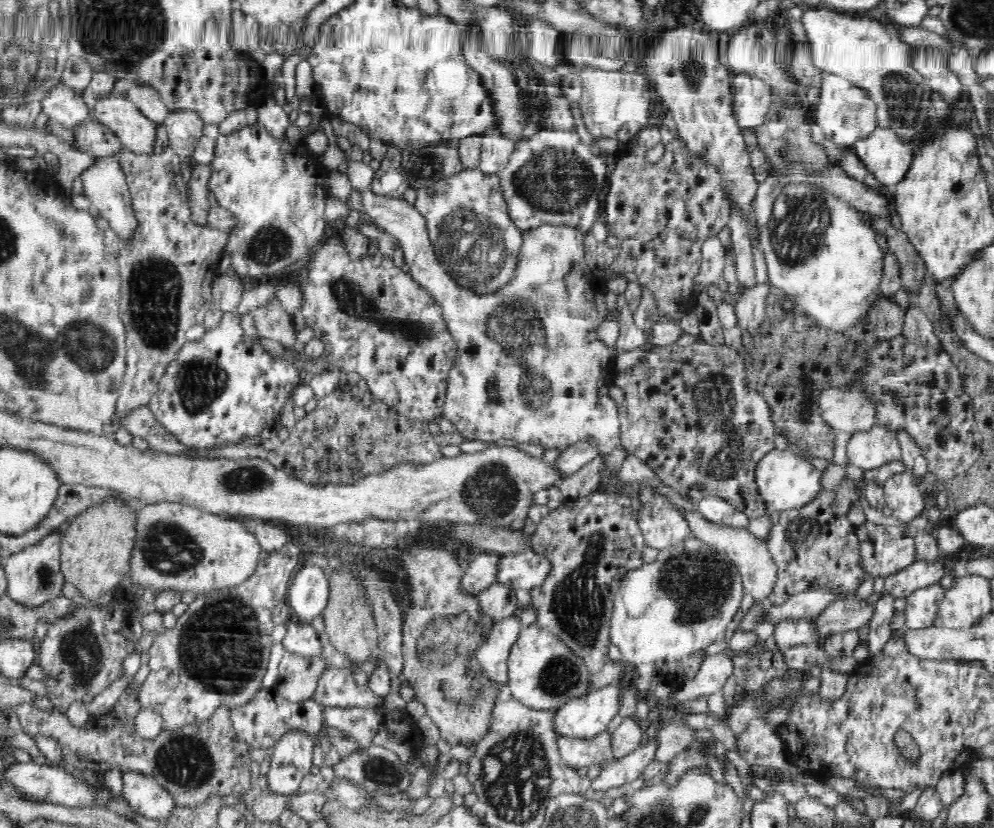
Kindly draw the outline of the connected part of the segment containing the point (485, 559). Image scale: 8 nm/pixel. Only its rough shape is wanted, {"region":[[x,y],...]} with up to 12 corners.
{"region":[[499,555],[467,563],[461,592],[475,598],[495,583]]}

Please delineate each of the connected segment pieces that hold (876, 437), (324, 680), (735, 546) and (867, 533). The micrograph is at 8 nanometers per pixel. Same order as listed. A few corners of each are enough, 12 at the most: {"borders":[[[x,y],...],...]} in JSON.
{"borders":[[[875,424],[846,442],[862,471],[901,462],[897,435]],[[326,665],[313,699],[323,707],[382,706],[348,669]],[[680,509],[692,537],[724,552],[743,587],[764,602],[778,569],[767,542]],[[896,525],[854,527],[861,570],[886,578],[916,559],[914,535]]]}

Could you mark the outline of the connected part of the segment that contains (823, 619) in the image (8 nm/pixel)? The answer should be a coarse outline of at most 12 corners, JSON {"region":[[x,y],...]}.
{"region":[[834,599],[812,618],[818,644],[869,622],[873,603]]}

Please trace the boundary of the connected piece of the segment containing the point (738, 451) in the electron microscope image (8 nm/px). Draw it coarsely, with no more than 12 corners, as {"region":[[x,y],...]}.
{"region":[[704,341],[618,371],[621,445],[694,506],[768,513],[744,358]]}

